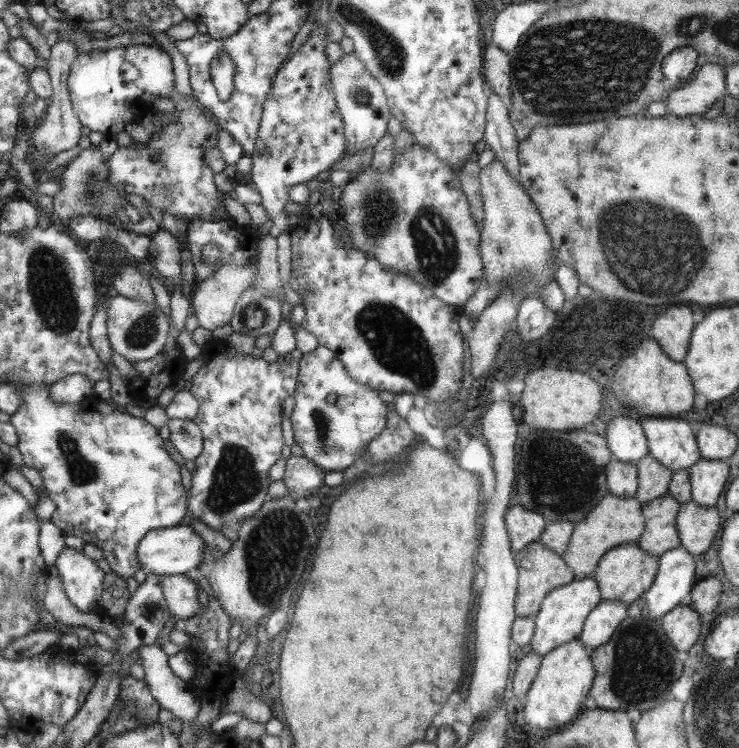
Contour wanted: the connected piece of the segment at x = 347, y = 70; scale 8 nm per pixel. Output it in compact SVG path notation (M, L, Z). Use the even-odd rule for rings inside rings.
M353 53L344 54L340 60L331 64L330 84L334 90L335 104L338 105L343 120L343 140L347 140L345 151L340 158L351 157L356 152L374 147L385 134L385 124L389 120L389 106L381 86Z

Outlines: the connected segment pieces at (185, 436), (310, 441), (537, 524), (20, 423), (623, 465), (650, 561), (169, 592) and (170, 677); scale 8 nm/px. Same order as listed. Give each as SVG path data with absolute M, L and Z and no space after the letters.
M162 419L169 430L168 439L184 460L194 460L203 450L203 436L191 420Z
M317 345L313 351L301 355L297 368L298 384L293 394L294 406L288 417L293 440L301 448L302 456L323 472L343 472L366 452L369 440L384 429L385 406L381 406L377 390L355 382L331 349Z
M511 506L506 510L505 524L510 548L518 551L541 539L547 521L541 514L529 512L521 506Z
M3 378L5 384L17 384L25 388L23 391L23 399L19 403L19 411L12 415L10 422L15 425L19 435L19 444L17 446L21 453L23 465L34 468L41 476L42 486L46 490L46 494L53 501L55 511L53 512L50 522L62 531L62 536L73 536L80 538L83 543L96 546L105 556L105 560L109 564L112 573L126 580L133 577L133 574L141 570L135 551L138 549L139 540L143 539L150 531L159 528L170 528L179 525L179 520L185 516L185 488L181 486L181 478L179 478L179 466L169 458L169 454L163 450L163 440L157 436L157 426L149 426L145 422L145 418L135 418L128 413L119 412L116 405L110 401L100 402L95 396L89 394L79 403L57 404L51 401L49 397L49 385L43 383L21 384L17 379L15 382L9 381L9 378Z
M615 459L606 465L606 471L609 494L621 499L635 496L635 484L638 484L635 464Z
M636 541L632 544L619 544L607 551L599 560L598 568L595 568L592 577L599 586L602 600L617 600L628 605L651 586L656 574L658 574L658 557L643 552Z
M185 575L161 577L161 592L167 604L169 614L178 619L188 619L199 611L198 587Z
M150 644L137 648L138 658L144 670L144 681L151 696L163 710L169 710L182 724L191 726L200 710L199 698L189 690L188 683L179 680L167 664L168 656L160 645Z

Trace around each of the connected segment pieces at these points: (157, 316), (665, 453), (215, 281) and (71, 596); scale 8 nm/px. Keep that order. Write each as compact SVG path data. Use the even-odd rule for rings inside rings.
M116 295L109 299L107 309L107 340L112 350L123 356L129 363L141 362L154 358L166 344L169 336L170 323L168 316L163 315L155 300L149 303L139 303L129 298Z
M641 417L639 423L649 441L648 453L672 473L688 469L699 460L696 436L689 423L681 422L681 418Z
M223 263L215 266L201 282L193 285L191 296L191 314L195 315L199 327L212 331L229 322L233 313L237 298L241 292L248 288L253 278L255 268L247 268L246 265L237 266L233 263Z
M64 548L54 561L63 593L81 613L100 613L103 570L82 550Z

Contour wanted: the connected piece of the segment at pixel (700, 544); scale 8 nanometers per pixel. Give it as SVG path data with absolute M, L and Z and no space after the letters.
M692 501L679 506L675 529L680 546L693 557L706 552L719 530L719 516L715 507L703 507Z

